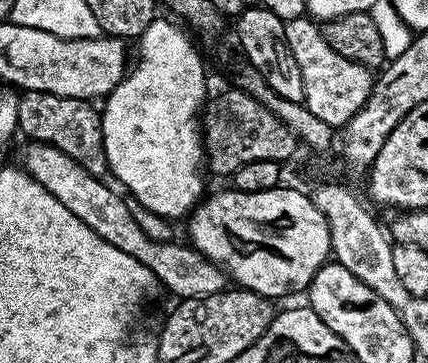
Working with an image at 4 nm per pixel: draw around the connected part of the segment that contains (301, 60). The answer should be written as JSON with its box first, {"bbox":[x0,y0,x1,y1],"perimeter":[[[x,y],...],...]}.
{"bbox":[284,16,375,127],"perimeter":[[[309,16],[292,19],[284,27],[286,42],[290,53],[300,67],[300,75],[304,79],[304,103],[312,115],[324,119],[324,123],[341,127],[364,107],[375,78],[365,65],[352,59],[344,59],[324,39],[321,28]]]}

